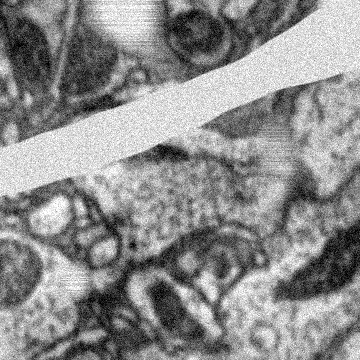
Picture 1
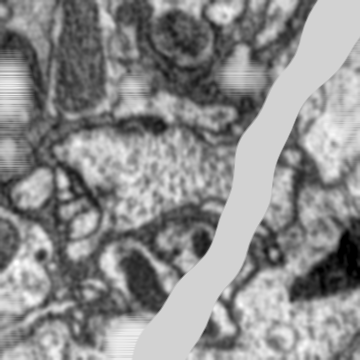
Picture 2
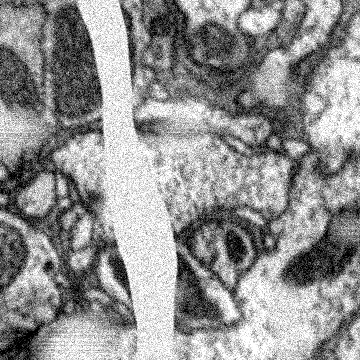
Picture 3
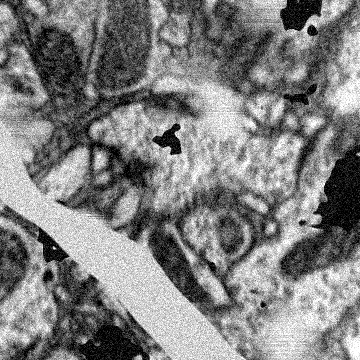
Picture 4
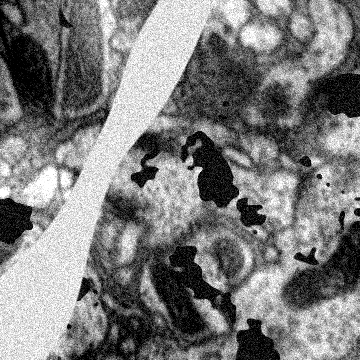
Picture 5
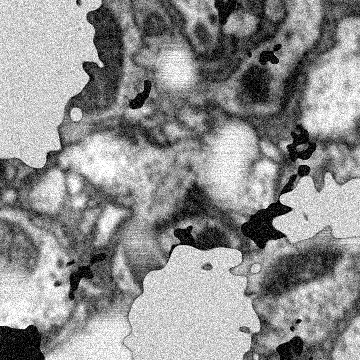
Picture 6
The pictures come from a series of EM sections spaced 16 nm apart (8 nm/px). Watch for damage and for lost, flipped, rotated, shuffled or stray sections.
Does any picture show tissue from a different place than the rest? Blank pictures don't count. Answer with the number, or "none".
none

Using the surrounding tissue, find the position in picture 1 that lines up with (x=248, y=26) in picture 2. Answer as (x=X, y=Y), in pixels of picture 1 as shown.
(x=261, y=16)

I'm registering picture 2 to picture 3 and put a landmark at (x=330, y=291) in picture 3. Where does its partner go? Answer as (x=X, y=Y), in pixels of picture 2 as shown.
(x=345, y=304)

